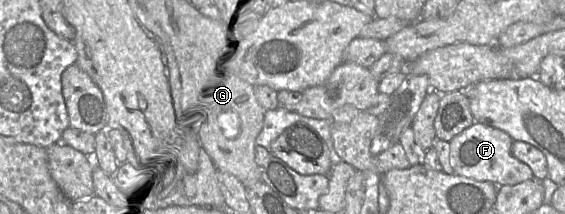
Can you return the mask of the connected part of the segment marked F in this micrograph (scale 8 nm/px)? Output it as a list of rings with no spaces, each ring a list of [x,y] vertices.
[[[474,122],[450,141],[450,160],[454,174],[498,186],[516,185],[534,178],[530,168],[512,154],[512,137],[501,130]]]

